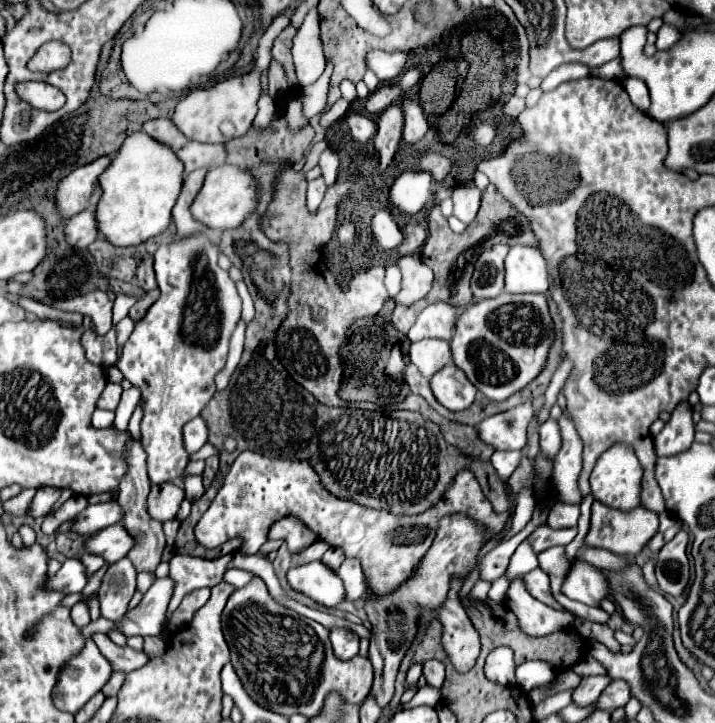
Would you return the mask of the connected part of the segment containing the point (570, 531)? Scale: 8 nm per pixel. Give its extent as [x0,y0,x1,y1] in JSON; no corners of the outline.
[527,523,577,552]

